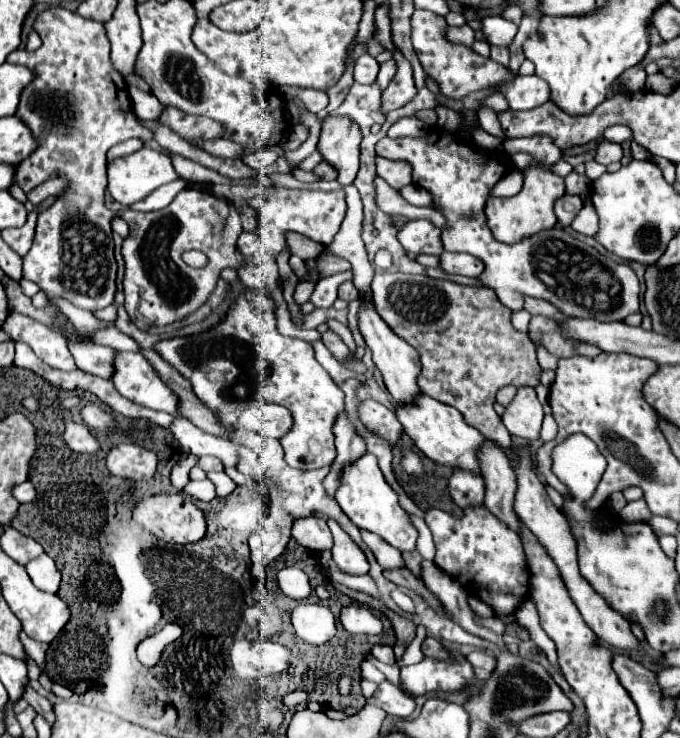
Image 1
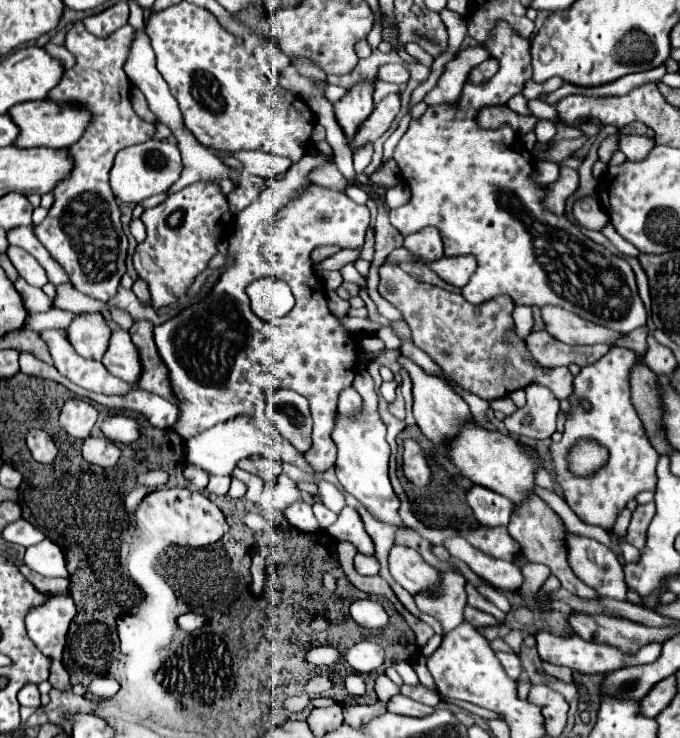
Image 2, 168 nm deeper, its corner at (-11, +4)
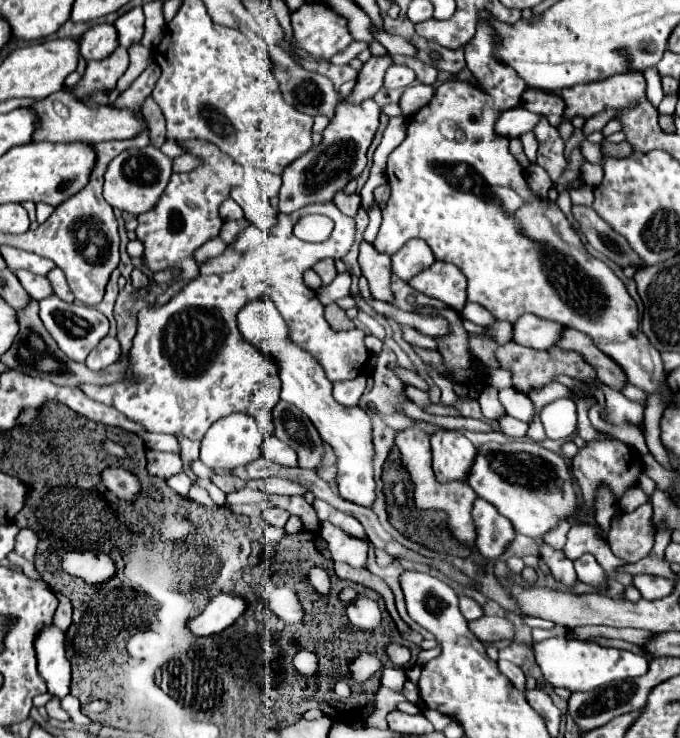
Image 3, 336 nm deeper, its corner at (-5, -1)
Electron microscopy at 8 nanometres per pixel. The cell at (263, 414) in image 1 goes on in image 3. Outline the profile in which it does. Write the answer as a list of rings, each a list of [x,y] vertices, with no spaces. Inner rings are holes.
[[[279,400],[273,408],[273,424],[275,436],[297,452],[301,468],[315,470],[321,464],[325,444],[321,436],[317,436],[311,420],[299,408]]]

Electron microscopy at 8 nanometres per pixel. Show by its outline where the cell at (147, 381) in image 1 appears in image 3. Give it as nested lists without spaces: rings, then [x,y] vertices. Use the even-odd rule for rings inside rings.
[[[105,336],[101,340],[101,344],[89,354],[89,360],[85,362],[91,370],[103,370],[107,368],[109,364],[117,362],[117,358],[121,356],[121,346],[119,346],[119,340],[113,338],[113,336]]]

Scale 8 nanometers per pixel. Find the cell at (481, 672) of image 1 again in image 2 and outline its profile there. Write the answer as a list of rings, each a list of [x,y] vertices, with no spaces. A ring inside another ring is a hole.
[[[497,653],[497,657],[499,657],[505,673],[507,673],[511,679],[519,679],[519,675],[521,675],[521,671],[523,671],[519,657],[517,657],[515,653]]]

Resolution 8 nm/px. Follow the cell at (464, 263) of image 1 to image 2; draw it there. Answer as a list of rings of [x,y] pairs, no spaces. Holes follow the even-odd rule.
[[[461,255],[461,257],[441,257],[439,261],[429,265],[433,273],[437,273],[445,283],[453,287],[465,287],[465,283],[471,279],[471,275],[477,269],[477,261],[473,255]]]

